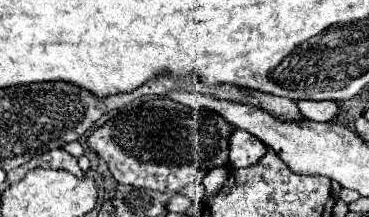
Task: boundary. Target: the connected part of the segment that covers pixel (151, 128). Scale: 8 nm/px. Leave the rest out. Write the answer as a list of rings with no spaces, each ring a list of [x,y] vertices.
[[[159,96],[107,120],[87,138],[87,144],[109,166],[117,182],[175,194],[189,182],[203,182],[211,168],[227,164],[233,130],[213,110],[195,110]]]

